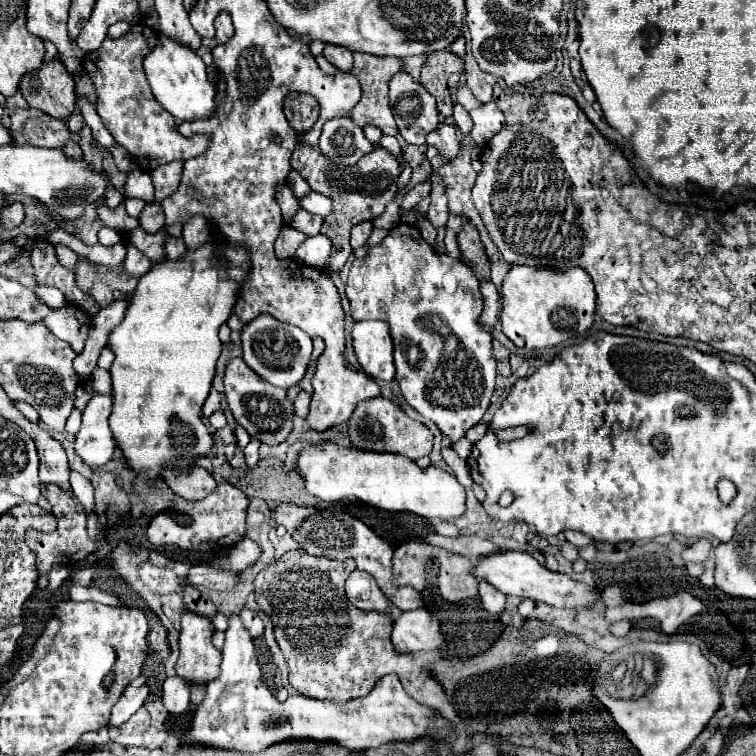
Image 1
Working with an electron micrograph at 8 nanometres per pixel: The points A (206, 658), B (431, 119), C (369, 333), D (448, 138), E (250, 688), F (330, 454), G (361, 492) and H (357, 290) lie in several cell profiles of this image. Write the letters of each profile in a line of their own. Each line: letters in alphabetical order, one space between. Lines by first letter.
A
B
C
D
E
F G
H

